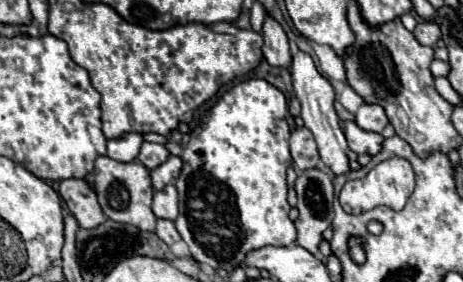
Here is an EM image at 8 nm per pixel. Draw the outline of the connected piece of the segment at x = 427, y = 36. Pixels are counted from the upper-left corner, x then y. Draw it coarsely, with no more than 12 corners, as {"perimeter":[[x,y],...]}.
{"perimeter":[[431,20],[415,26],[417,42],[435,46],[441,40],[441,30]]}

